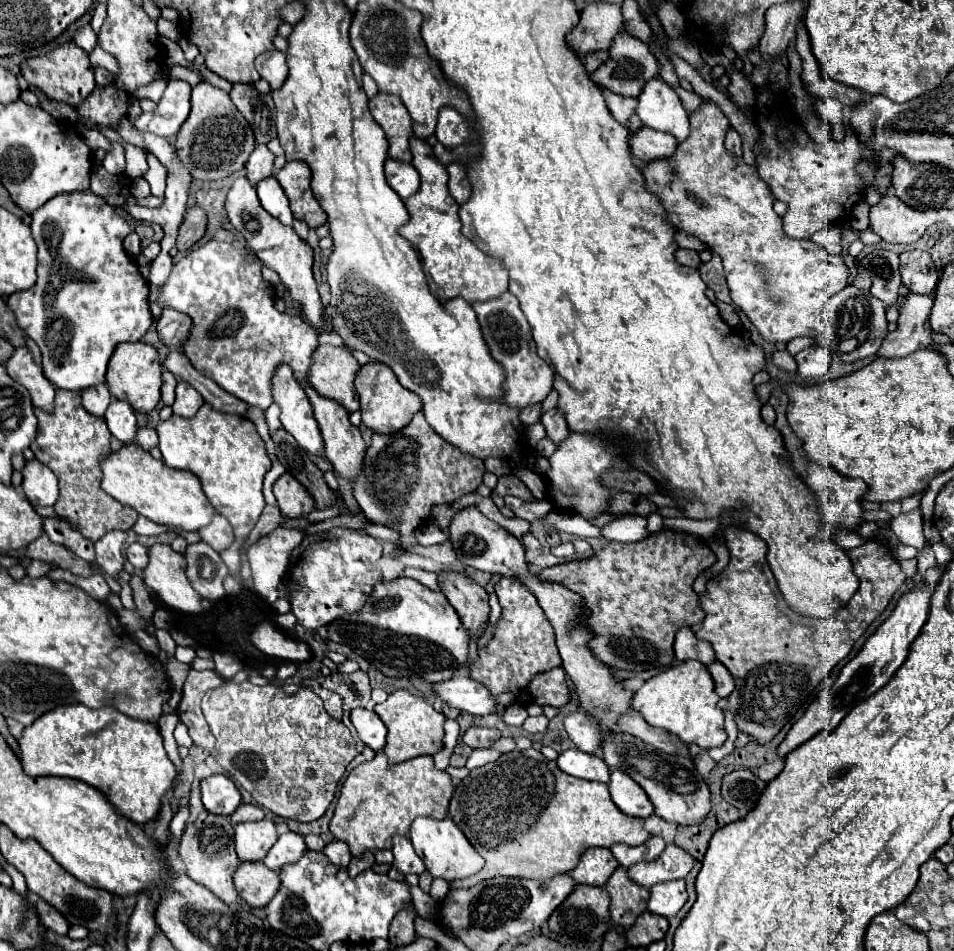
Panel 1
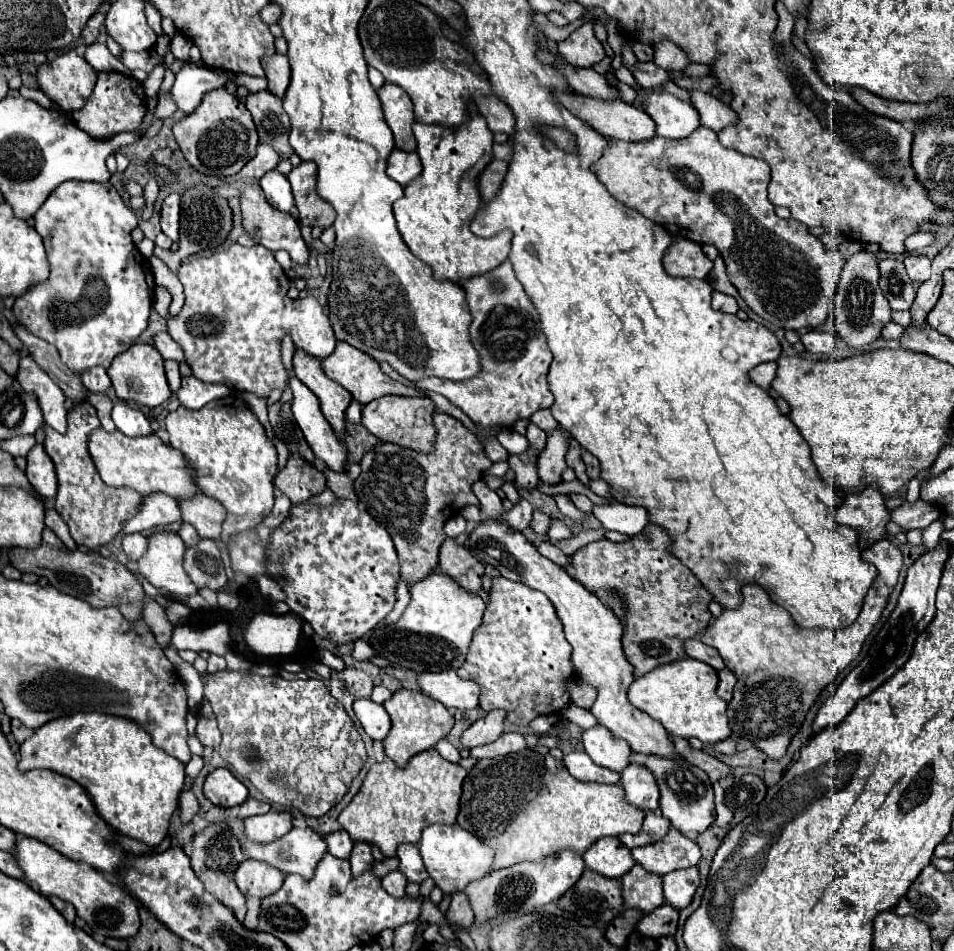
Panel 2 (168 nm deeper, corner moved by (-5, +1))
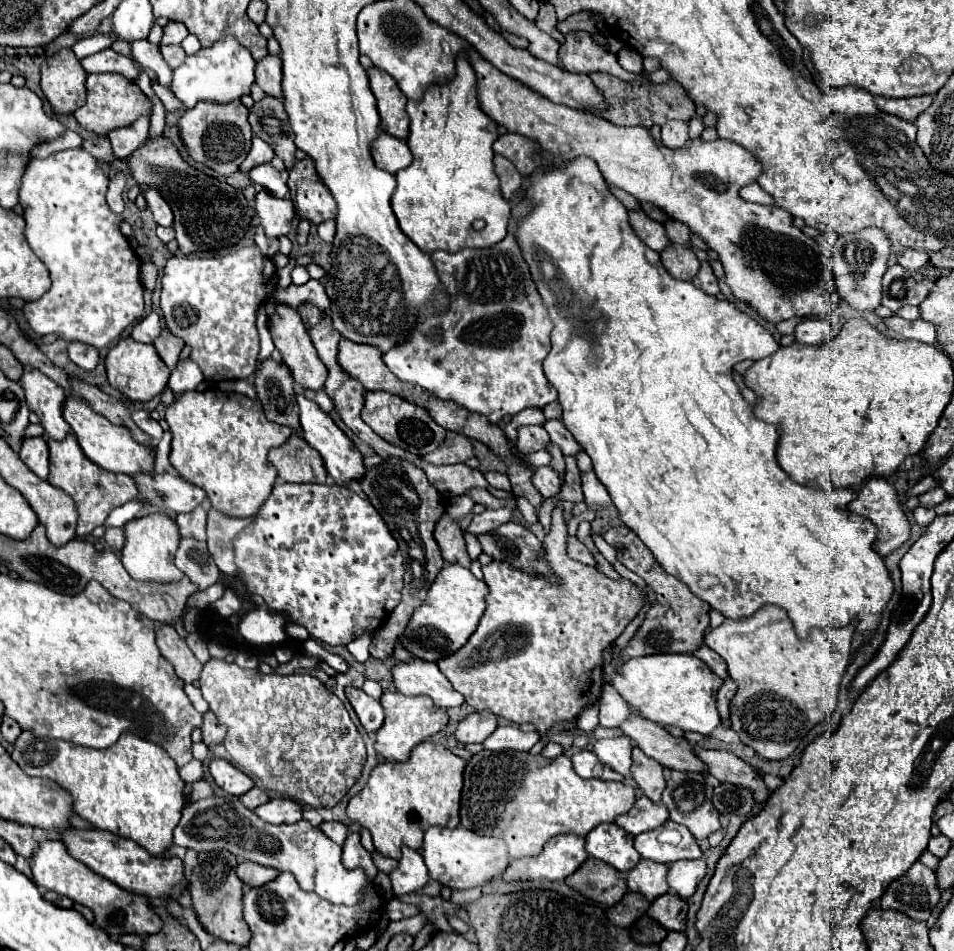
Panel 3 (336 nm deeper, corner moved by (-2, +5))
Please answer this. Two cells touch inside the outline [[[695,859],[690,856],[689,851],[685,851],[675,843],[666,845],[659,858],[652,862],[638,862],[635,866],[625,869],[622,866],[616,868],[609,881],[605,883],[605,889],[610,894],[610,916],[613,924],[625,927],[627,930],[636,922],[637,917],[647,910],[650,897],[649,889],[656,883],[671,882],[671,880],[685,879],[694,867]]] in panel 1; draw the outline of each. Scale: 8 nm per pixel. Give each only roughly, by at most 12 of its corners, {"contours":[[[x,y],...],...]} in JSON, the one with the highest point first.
{"contours":[[[675,843],[659,858],[628,868],[629,878],[650,889],[685,879],[695,859]],[[616,868],[605,889],[613,924],[627,930],[647,910],[649,889]]]}

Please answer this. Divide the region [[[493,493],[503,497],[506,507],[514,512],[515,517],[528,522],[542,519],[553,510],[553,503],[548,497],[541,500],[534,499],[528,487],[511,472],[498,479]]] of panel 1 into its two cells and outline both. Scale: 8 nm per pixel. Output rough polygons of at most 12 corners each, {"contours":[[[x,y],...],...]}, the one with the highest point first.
{"contours":[[[511,472],[498,479],[493,493],[533,498],[528,487]],[[512,495],[503,499],[515,517],[528,522],[553,510],[548,497],[526,500]]]}

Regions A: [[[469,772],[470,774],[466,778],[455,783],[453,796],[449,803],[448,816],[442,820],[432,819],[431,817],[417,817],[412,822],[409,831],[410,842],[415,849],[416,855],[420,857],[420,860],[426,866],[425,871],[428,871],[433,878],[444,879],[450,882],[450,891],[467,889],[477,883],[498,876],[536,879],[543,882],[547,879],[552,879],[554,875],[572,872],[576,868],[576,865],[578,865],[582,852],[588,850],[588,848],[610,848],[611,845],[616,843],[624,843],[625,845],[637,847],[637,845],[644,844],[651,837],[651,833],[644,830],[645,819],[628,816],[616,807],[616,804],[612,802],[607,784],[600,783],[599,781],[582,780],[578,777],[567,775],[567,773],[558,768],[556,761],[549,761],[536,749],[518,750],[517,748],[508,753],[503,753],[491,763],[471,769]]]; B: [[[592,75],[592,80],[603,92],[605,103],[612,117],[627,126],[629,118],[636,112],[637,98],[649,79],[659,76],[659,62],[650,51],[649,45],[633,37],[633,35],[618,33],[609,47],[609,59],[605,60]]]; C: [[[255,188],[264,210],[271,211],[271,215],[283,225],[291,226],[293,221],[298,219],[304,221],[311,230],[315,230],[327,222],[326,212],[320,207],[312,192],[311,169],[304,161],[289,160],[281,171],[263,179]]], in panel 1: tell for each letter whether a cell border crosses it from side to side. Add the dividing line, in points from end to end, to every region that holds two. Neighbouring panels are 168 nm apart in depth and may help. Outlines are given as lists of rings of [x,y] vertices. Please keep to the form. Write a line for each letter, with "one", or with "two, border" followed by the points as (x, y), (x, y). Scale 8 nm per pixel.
A: two, border (448, 815), (484, 860), (484, 864), (477, 872), (450, 882)
B: two, border (599, 86), (604, 86), (619, 94), (636, 98)
C: two, border (273, 176), (285, 192), (289, 209), (294, 219)

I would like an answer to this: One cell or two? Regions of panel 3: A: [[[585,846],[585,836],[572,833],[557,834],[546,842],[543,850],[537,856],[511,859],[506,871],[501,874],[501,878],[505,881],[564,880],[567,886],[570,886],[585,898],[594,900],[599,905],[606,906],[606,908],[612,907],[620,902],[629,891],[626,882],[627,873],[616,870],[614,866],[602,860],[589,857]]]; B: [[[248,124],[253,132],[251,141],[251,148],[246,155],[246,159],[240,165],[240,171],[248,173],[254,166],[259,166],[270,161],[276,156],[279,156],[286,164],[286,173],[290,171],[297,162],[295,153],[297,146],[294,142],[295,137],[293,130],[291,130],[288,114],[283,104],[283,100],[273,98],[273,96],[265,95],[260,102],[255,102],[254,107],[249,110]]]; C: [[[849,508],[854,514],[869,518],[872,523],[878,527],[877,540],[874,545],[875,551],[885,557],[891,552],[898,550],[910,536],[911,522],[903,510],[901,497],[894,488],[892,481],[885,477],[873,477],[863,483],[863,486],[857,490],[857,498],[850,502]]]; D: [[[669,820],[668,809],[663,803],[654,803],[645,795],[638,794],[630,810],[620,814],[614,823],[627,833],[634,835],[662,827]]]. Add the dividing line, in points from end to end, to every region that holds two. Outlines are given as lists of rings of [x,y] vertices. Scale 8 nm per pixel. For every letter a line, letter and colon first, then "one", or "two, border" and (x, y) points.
A: two, border (589, 857), (576, 869), (564, 880)
B: two, border (253, 135), (261, 137), (275, 154)
C: one
D: one

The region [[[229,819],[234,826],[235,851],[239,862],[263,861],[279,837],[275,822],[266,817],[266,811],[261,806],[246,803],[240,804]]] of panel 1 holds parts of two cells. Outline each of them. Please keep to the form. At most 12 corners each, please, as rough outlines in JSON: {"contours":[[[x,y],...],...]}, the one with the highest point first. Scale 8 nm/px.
{"contours":[[[242,803],[229,816],[236,824],[260,821],[266,811],[257,804]],[[265,817],[234,826],[239,862],[263,861],[279,835]]]}

